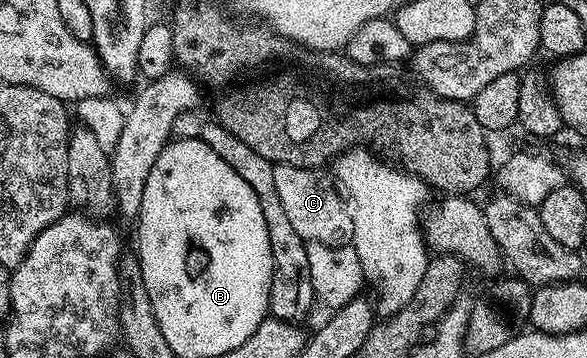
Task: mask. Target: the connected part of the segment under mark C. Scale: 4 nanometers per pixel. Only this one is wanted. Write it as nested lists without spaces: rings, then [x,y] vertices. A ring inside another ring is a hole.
[[[274,165],[274,178],[276,179],[276,195],[280,195],[280,203],[296,235],[300,235],[303,241],[315,241],[325,245],[349,245],[354,240],[354,224],[350,218],[350,210],[339,186],[329,172],[317,169],[301,169],[291,165]]]

